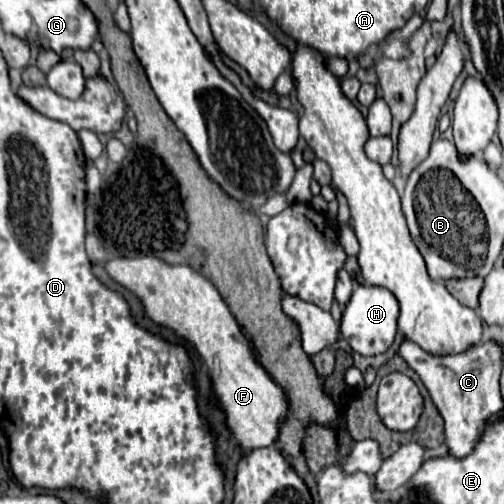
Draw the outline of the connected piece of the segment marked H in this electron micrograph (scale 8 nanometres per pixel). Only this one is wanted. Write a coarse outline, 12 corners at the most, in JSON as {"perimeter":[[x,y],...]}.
{"perimeter":[[356,286],[340,322],[362,356],[384,354],[398,332],[392,292]]}

